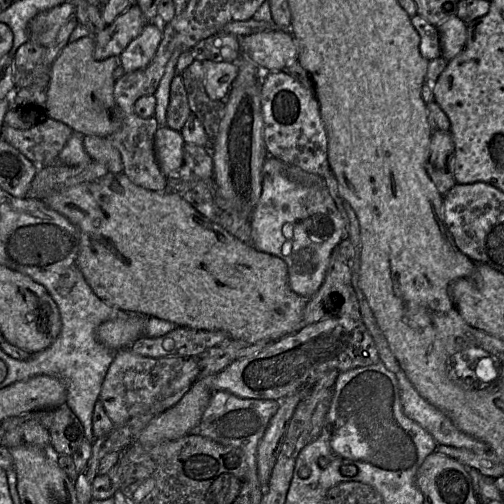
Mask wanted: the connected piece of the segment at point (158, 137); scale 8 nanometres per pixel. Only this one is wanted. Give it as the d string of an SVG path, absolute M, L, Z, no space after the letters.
M159 127L154 138L155 156L165 177L175 175L183 165L185 141L181 132Z

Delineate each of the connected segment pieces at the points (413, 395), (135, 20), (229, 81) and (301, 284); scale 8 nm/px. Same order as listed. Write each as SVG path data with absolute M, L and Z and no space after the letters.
M401 369L396 377L403 413L426 430L437 445L462 448L475 453L489 451L488 445L461 432L447 415L424 400Z
M133 3L113 23L107 25L94 38L93 57L97 61L119 57L128 44L143 30L147 21L140 7Z
M205 60L202 65L204 87L208 97L213 101L225 101L238 75L238 63Z
M270 155L264 163L261 197L250 217L252 226L251 245L259 251L281 258L288 267L291 289L306 300L312 297L321 287L332 251L342 239L347 237L347 228L328 191L325 180L320 177L323 183L312 184L292 181L286 175L286 166L289 165Z

